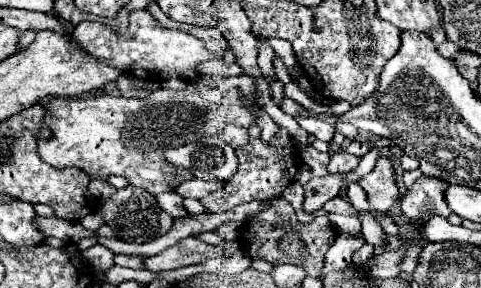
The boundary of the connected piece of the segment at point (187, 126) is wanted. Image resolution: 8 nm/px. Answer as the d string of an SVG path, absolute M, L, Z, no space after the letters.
M237 76L237 78L227 78L225 86L221 88L209 88L203 84L189 84L185 90L159 88L151 92L147 98L121 98L121 96L51 98L45 104L45 120L43 120L43 126L51 130L51 138L37 140L37 152L39 158L53 168L59 170L79 168L87 176L91 176L91 180L107 180L109 176L123 176L131 186L145 188L147 192L157 196L193 178L193 174L185 172L185 168L177 168L165 162L163 152L167 148L177 148L181 144L195 142L201 136L221 134L221 128L225 124L239 124L243 128L249 128L255 122L255 118L251 110L241 106L239 98L247 96L255 100L253 94L255 94L255 80L249 76Z

